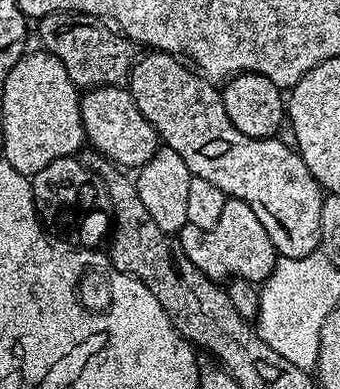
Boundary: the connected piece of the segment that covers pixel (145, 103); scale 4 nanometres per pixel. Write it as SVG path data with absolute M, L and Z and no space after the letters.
M149 51L146 53L149 54L142 61L140 58L129 73L127 88L131 96L135 99L139 111L143 111L143 115L149 120L151 127L156 131L158 138L164 142L167 148L175 151L183 158L183 163L187 163L192 176L199 179L207 179L207 183L215 183L215 187L219 187L224 191L226 198L234 197L243 203L247 203L247 207L251 207L251 211L255 211L259 223L263 223L263 227L267 227L267 235L271 235L271 243L277 248L278 254L281 257L305 257L307 254L314 252L321 244L319 215L321 214L323 190L315 179L315 175L311 175L307 163L303 163L301 154L297 152L296 148L288 140L286 140L287 142L277 141L278 138L276 136L252 137L251 135L243 135L243 131L239 131L235 127L235 123L231 123L231 119L227 119L227 111L223 107L223 99L221 98L218 86L214 82L210 81L208 77L201 76L200 73L190 68L182 58L174 57L171 53L162 53L160 51Z

